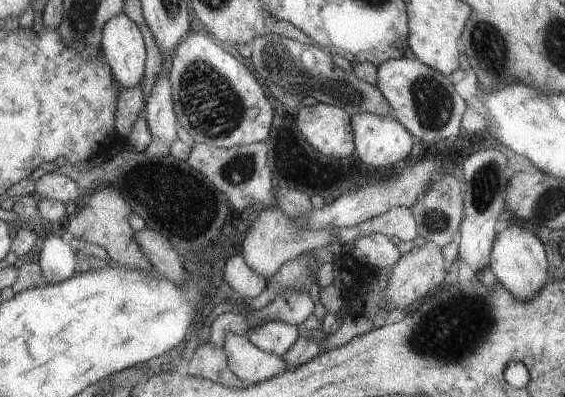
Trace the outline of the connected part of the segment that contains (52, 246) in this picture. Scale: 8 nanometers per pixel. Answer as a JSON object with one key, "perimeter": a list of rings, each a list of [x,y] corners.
{"perimeter":[[[54,231],[43,237],[44,242],[38,260],[47,282],[61,283],[76,276],[77,250],[68,244],[68,239],[62,239]]]}

